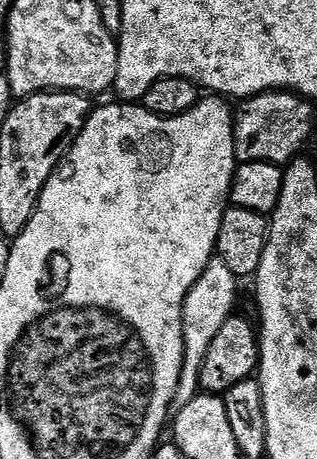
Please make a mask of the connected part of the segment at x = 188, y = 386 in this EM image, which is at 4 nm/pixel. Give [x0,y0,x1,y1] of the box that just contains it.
[170,259,239,414]

